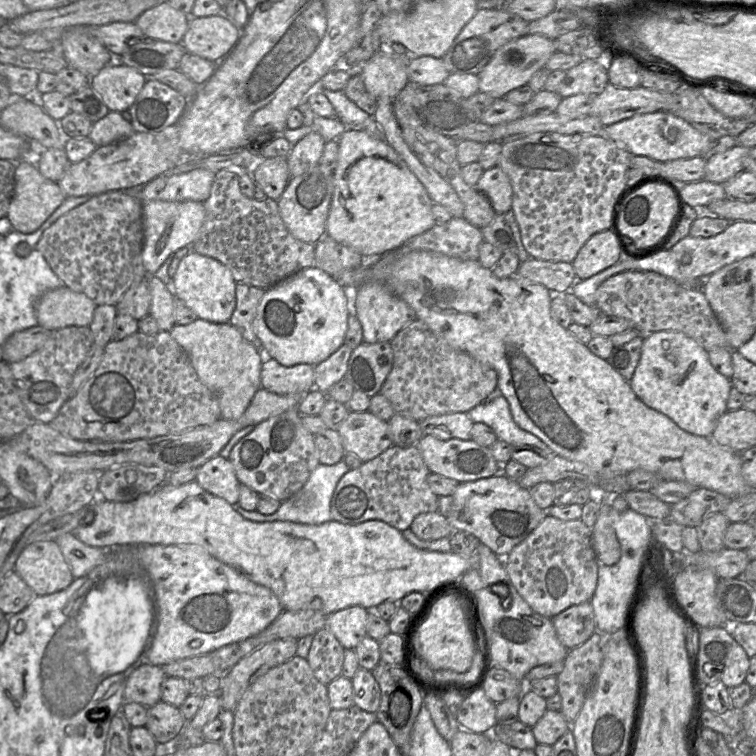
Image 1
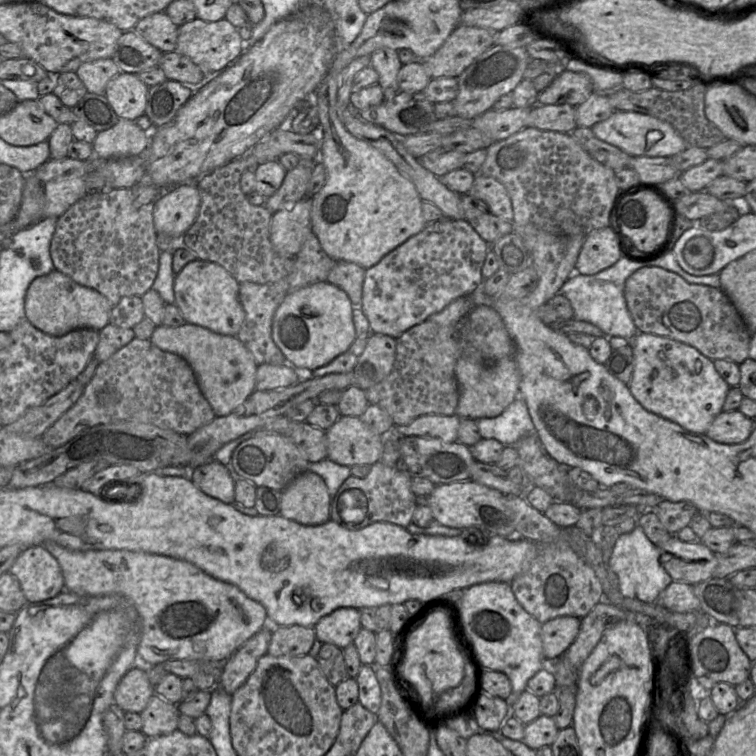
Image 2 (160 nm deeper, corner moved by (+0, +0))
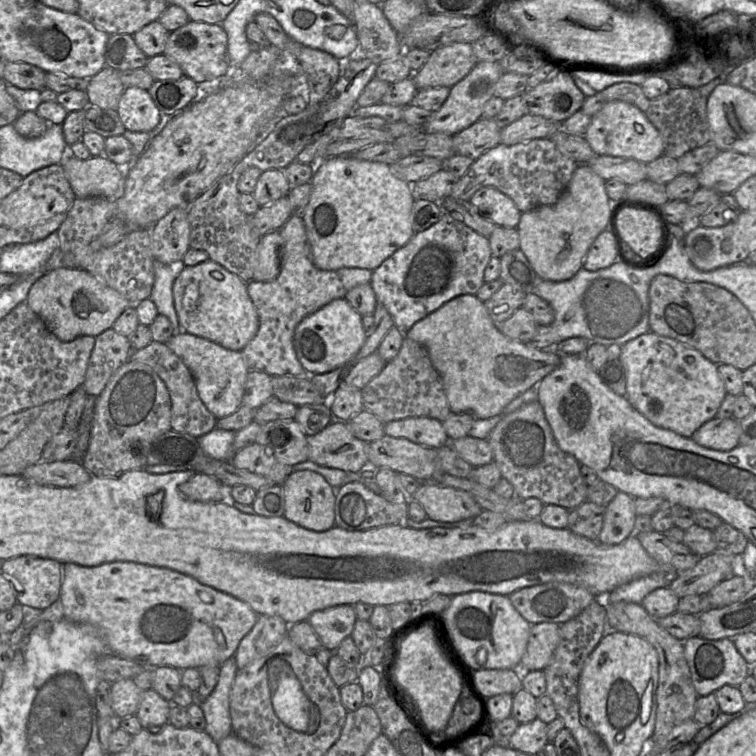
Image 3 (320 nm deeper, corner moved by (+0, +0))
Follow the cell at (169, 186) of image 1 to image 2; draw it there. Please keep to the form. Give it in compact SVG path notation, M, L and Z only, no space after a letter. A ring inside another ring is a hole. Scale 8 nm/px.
M181 184L165 190L153 203L156 232L183 238L195 222L201 204L197 185Z

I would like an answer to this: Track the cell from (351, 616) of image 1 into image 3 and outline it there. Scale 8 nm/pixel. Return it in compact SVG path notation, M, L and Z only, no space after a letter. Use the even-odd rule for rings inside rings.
M337 605L318 610L307 620L326 649L336 651L342 641L350 637L358 620L354 605Z

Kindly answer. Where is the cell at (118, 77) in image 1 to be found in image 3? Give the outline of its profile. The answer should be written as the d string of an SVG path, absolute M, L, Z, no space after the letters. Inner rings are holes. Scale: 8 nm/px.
M139 87L124 89L116 111L125 129L132 132L152 132L163 117L148 90Z

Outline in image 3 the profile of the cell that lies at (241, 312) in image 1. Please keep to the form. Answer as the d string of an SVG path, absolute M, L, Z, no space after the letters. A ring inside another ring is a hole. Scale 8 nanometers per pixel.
M291 215L280 228L284 239L281 270L271 281L250 281L247 292L259 318L255 337L242 350L249 371L260 371L270 376L296 376L310 378L299 361L293 336L297 325L308 315L315 313L331 301L345 298L352 288L371 282L373 271L364 268L321 270L313 262L311 245L302 216Z

